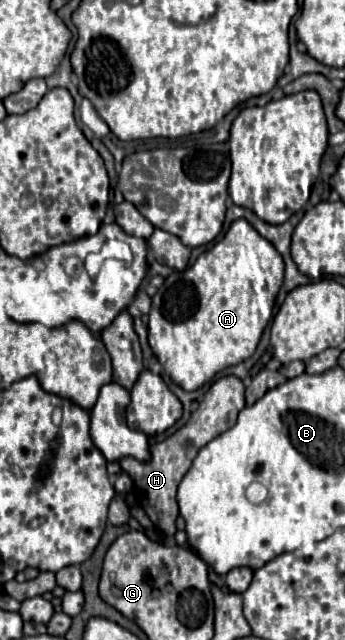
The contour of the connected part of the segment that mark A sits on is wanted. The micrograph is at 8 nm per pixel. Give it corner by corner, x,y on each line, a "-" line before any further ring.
239,218
193,266
165,278
153,296
147,328
153,354
175,384
197,390
217,372
255,352
283,284
283,268
283,258
273,244

